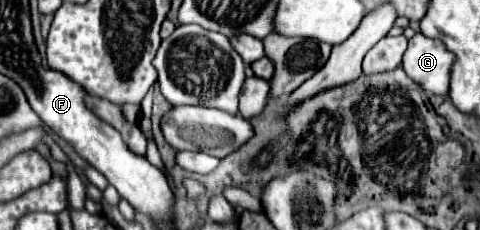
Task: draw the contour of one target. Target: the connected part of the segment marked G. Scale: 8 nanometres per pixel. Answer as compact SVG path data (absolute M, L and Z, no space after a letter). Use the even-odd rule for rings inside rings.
M416 32L408 40L402 68L424 90L430 90L434 94L448 94L452 62L454 56L446 50L442 40L426 38Z

